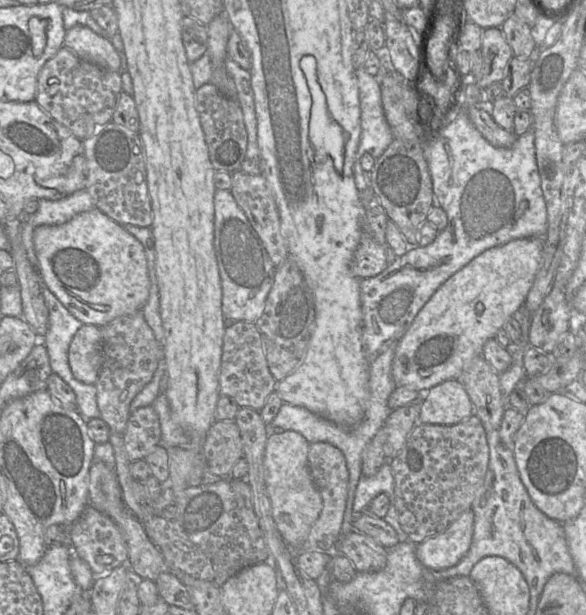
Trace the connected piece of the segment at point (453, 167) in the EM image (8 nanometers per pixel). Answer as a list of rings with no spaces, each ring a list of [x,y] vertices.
[[[466,81],[459,103],[453,111],[448,112],[447,121],[435,133],[423,140],[423,151],[432,180],[435,204],[447,215],[445,229],[438,233],[431,244],[425,247],[409,247],[404,255],[397,257],[383,272],[360,281],[362,345],[369,371],[369,398],[362,420],[355,427],[345,429],[304,407],[283,403],[272,422],[267,425],[268,428],[278,427],[283,431],[298,432],[309,443],[330,443],[343,453],[349,472],[349,487],[340,535],[353,529],[353,503],[362,476],[362,453],[392,411],[388,406],[388,399],[396,387],[392,376],[395,350],[418,312],[444,282],[482,252],[515,239],[543,238],[547,232],[547,209],[536,165],[533,129],[530,127],[524,134],[517,136],[514,144],[509,148],[495,147],[471,123],[466,113],[466,108],[469,106],[487,106],[482,105],[482,89],[474,81]]]

